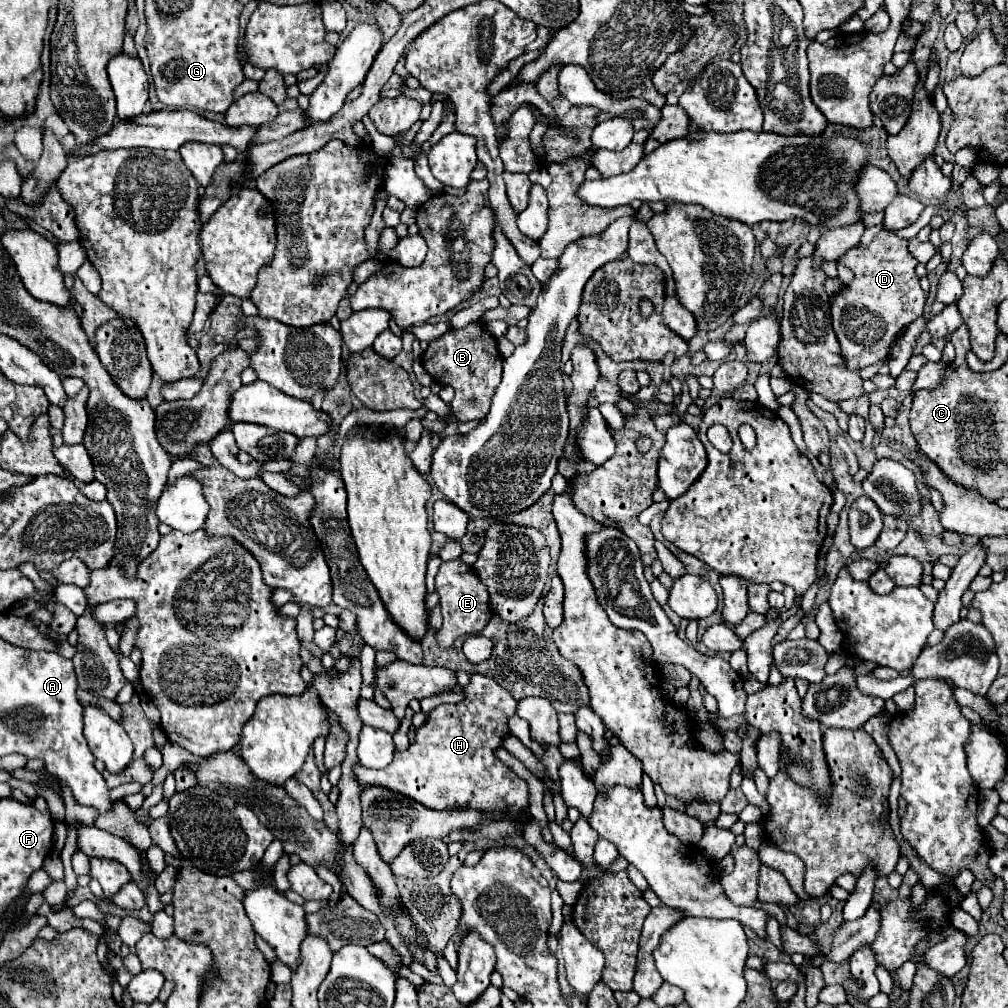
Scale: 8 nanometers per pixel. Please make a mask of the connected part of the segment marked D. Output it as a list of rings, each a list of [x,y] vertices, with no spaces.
[[[882,228],[870,246],[854,246],[842,256],[842,260],[838,260],[856,276],[852,284],[844,286],[844,290],[832,298],[830,308],[834,334],[840,342],[846,368],[850,370],[860,370],[878,360],[884,360],[890,354],[890,344],[900,334],[900,330],[922,316],[928,292],[920,288],[918,276],[914,274],[914,266],[918,262],[910,256],[906,244],[908,242],[904,238]]]

